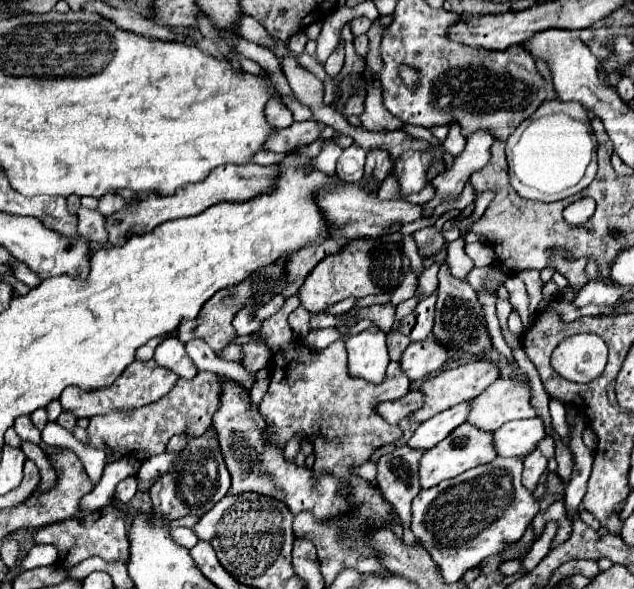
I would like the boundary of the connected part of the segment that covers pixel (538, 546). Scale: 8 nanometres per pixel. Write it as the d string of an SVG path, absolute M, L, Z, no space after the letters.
M548 520L542 536L532 544L532 550L524 556L524 562L522 562L524 572L532 570L532 568L548 554L550 546L552 546L552 542L554 542L554 538L556 538L556 532L558 532L558 522L556 522L556 520Z

